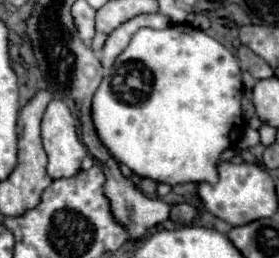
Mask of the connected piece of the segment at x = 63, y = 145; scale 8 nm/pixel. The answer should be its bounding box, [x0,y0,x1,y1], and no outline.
[42,99,88,179]

